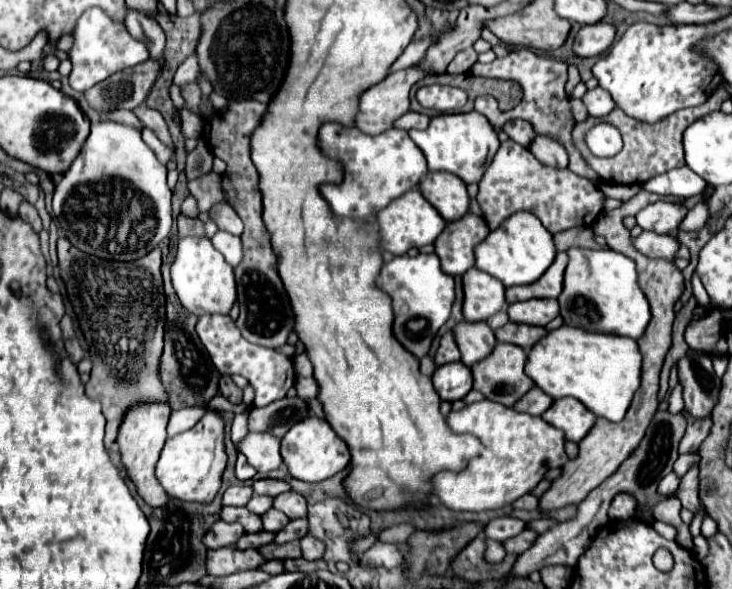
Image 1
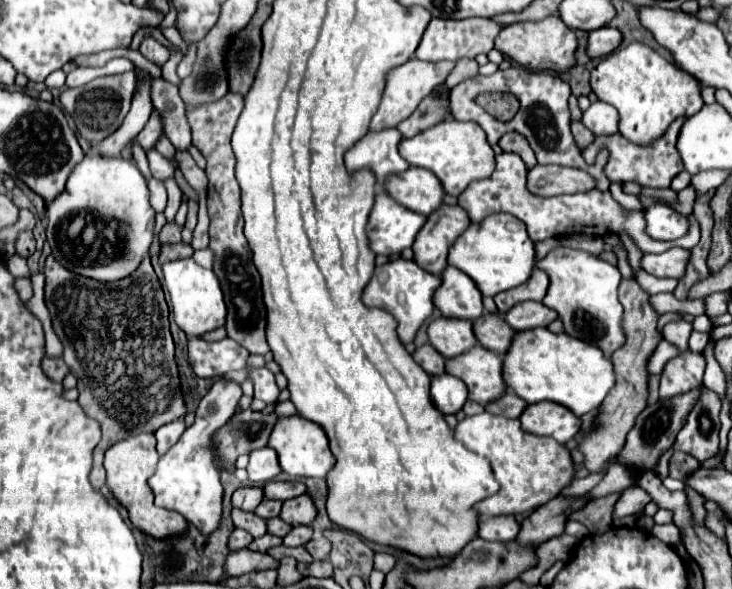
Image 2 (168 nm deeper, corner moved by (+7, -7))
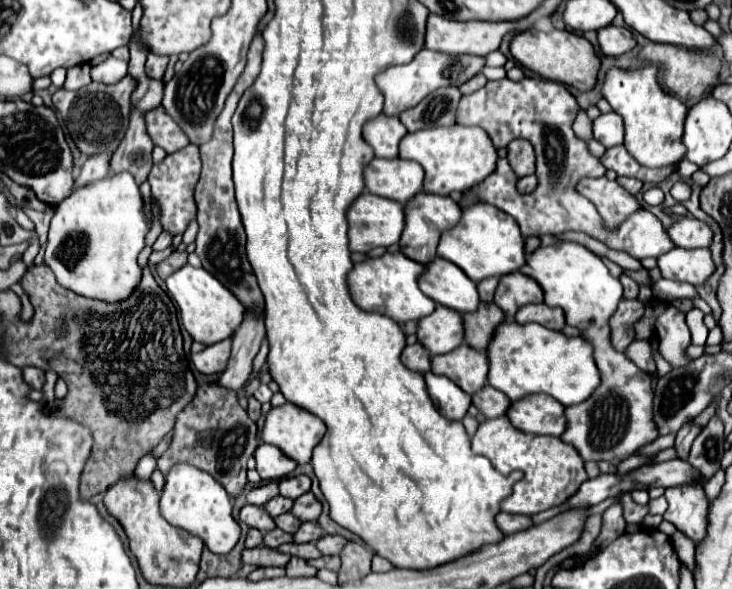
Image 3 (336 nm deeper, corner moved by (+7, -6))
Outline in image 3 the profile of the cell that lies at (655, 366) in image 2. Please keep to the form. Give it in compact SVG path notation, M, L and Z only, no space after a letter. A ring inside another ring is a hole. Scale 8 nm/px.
M633 341L625 355L645 373L653 375L655 373L655 359L653 359L653 349L651 349L651 343L649 341Z

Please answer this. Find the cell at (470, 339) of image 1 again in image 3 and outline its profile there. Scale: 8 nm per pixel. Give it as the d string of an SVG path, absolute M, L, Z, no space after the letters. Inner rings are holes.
M437 305L437 309L431 315L419 321L417 337L419 343L427 347L433 355L449 353L465 341L463 317L457 311L449 311L447 307Z

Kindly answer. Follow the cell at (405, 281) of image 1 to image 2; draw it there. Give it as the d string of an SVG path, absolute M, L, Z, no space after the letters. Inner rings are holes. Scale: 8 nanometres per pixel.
M391 260L383 266L375 268L377 272L373 274L371 282L367 284L365 292L363 292L363 302L371 308L383 308L389 314L393 314L399 322L399 338L403 344L413 342L419 326L425 322L427 316L431 316L433 312L433 292L437 290L437 286L441 284L439 276L431 276L429 272L425 272L423 268L419 268L413 260Z

